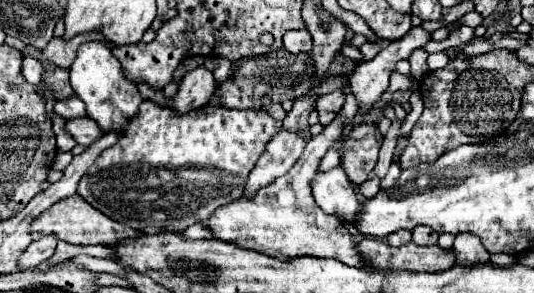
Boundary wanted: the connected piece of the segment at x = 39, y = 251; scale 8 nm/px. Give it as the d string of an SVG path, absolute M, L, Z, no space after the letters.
M41 236L39 240L31 242L29 248L23 252L23 256L19 258L21 268L33 268L33 266L41 264L43 260L51 258L55 252L55 246L57 246L57 238L53 238L53 236Z

